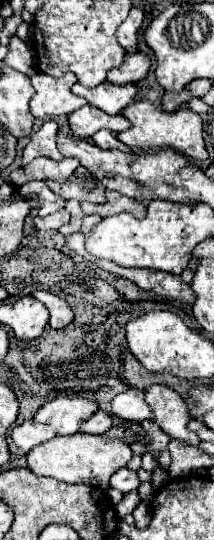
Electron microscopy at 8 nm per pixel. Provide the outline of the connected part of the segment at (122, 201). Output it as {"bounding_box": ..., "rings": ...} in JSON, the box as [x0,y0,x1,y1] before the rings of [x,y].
{"bounding_box":[97,190,147,219],"rings":[[[106,190],[106,197],[107,203],[97,205],[97,212],[101,218],[117,215],[121,211],[127,211],[139,219],[143,219],[147,215],[147,207],[141,201],[119,195],[116,190]]]}

